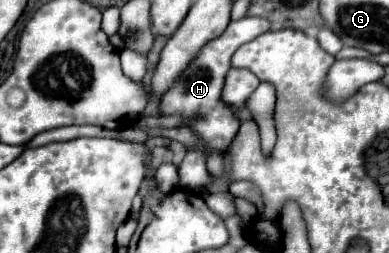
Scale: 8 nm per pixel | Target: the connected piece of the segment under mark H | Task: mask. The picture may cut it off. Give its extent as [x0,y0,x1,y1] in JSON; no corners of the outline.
[160,17,270,153]

